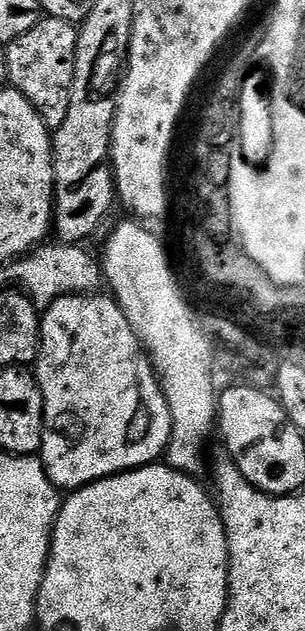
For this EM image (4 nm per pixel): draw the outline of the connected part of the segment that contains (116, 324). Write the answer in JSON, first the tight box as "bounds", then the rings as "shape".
{"bounds":[34,295,172,493],"shape":[[[105,295],[62,296],[46,308],[40,321],[40,352],[34,364],[34,378],[44,402],[44,432],[38,457],[54,486],[68,493],[89,487],[99,479],[155,464],[172,440],[168,402],[140,339],[130,321],[126,321],[120,304]]]}

